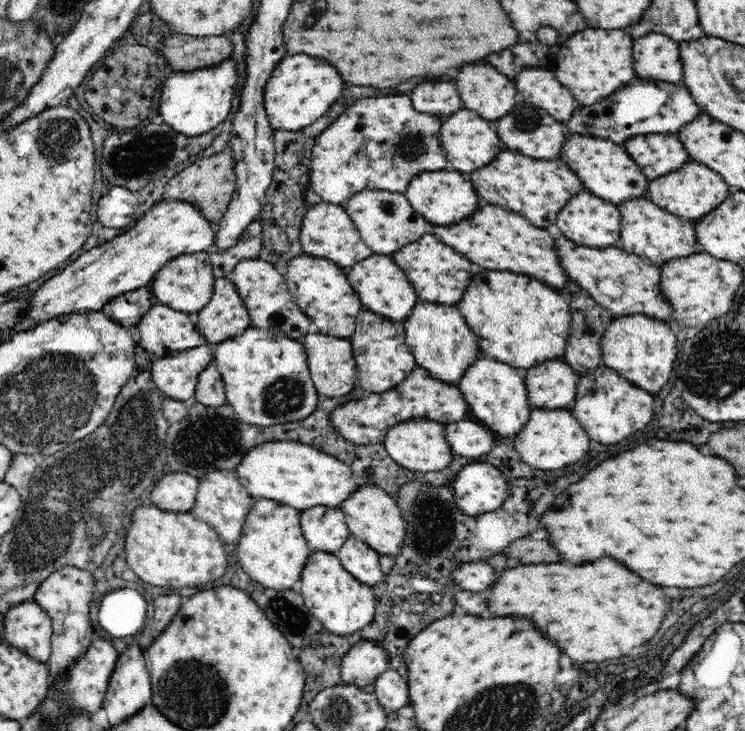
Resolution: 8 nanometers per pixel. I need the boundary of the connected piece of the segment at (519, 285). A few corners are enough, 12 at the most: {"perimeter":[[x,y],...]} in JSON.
{"perimeter":[[482,270],[458,310],[481,354],[564,360],[570,310],[536,278]]}

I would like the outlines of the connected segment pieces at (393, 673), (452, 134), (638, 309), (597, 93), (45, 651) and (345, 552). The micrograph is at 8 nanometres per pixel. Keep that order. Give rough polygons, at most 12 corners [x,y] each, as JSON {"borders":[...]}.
{"borders":[[[389,668],[374,688],[388,712],[409,705],[408,681]],[[473,110],[442,117],[439,144],[467,174],[504,144]],[[556,238],[560,266],[614,318],[668,320],[660,268]],[[588,27],[560,46],[553,73],[579,105],[628,84],[632,38]],[[35,600],[10,607],[8,644],[47,663],[54,624]],[[350,535],[336,552],[358,581],[380,582],[379,553]]]}

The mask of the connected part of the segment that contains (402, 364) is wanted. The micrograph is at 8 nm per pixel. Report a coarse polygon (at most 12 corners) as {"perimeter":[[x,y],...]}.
{"perimeter":[[360,312],[348,338],[366,393],[417,367],[405,321]]}

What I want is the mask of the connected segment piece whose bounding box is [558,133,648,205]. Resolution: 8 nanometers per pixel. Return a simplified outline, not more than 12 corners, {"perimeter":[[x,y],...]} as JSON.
{"perimeter":[[567,133],[558,158],[619,205],[648,180],[624,143]]}

